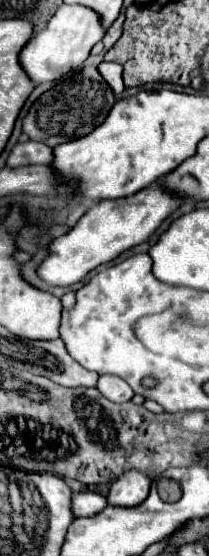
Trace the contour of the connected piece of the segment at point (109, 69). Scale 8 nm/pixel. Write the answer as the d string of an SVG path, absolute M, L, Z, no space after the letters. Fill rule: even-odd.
M104 61L104 63L100 63L98 71L100 71L102 77L106 79L106 83L112 87L116 99L120 99L122 93L124 93L124 83L122 83L122 69L120 69L120 65L116 65L116 63L106 63L106 61Z

